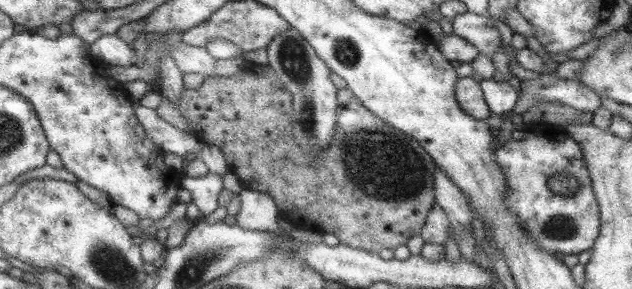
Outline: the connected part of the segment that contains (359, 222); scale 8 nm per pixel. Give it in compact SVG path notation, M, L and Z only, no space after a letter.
M252 64L244 68L242 72L235 76L227 78L221 76L204 76L201 86L184 89L178 99L178 110L180 114L187 119L192 127L192 133L202 141L202 144L215 145L224 156L228 170L238 177L240 184L245 189L268 195L275 202L275 206L279 211L279 215L289 221L295 228L303 230L311 230L321 234L332 233L338 239L338 243L355 249L363 249L365 251L377 254L378 251L385 247L395 249L397 246L405 245L407 239L412 235L418 235L423 223L427 218L427 213L433 207L433 171L434 164L429 155L421 148L421 145L411 139L407 135L403 135L402 131L395 131L394 127L387 127L381 119L376 118L363 104L357 99L351 91L346 87L336 91L336 100L338 109L336 111L337 119L333 137L329 140L329 145L325 151L319 153L319 158L311 158L309 155L303 155L295 140L292 138L292 101L288 91L275 75L275 72L268 65Z

